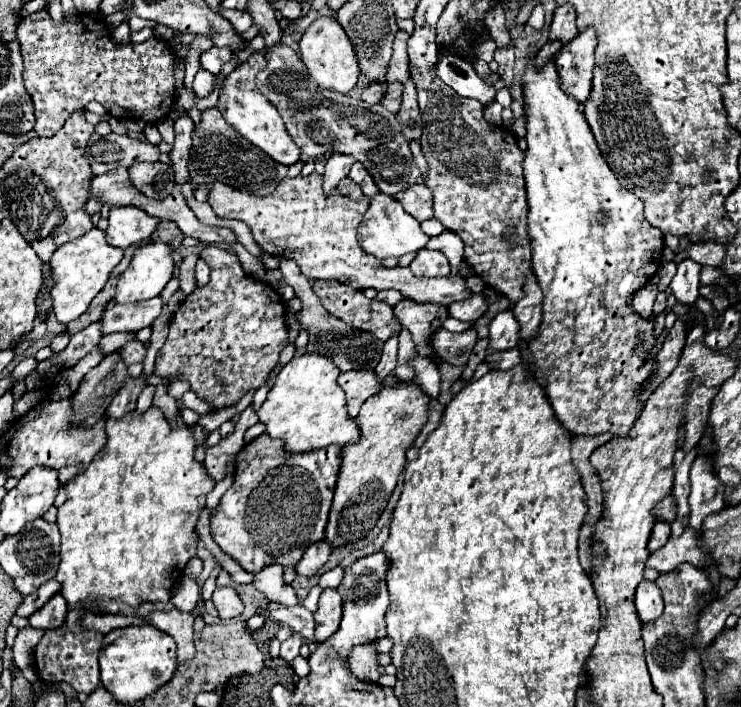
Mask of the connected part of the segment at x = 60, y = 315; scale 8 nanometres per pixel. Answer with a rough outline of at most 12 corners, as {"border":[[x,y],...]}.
{"border":[[93,228],[51,258],[53,312],[77,320],[121,262]]}

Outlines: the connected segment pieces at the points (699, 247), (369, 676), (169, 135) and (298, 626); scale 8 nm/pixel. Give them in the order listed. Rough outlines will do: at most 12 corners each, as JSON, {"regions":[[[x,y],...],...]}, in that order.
{"regions":[[[708,240],[679,252],[673,262],[691,258],[702,266],[717,268],[725,247]],[[373,644],[353,648],[351,672],[363,682],[377,682],[379,654]],[[161,120],[159,132],[167,144],[173,144],[173,120]],[[267,602],[269,618],[313,642],[315,620],[303,606]]]}

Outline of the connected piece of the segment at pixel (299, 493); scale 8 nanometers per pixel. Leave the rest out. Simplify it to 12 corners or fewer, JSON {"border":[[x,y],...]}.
{"border":[[261,434],[209,520],[253,574],[323,540],[339,446]]}

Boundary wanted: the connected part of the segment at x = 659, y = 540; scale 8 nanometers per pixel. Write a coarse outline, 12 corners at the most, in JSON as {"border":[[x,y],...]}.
{"border":[[667,522],[651,530],[649,552],[659,550],[671,536]]}

